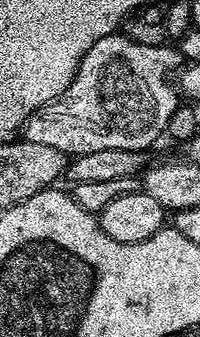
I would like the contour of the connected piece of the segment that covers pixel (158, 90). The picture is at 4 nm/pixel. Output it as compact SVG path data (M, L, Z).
M123 32L102 36L102 40L98 40L94 48L86 52L86 56L82 56L82 64L64 95L47 102L28 117L22 131L23 137L34 144L46 144L50 148L58 148L58 152L66 156L99 152L102 148L147 151L147 146L154 145L159 140L160 134L162 138L176 107L181 105L181 95L173 79L172 82L168 79L172 73L173 77L181 66L181 53L175 45L138 44L126 37Z

